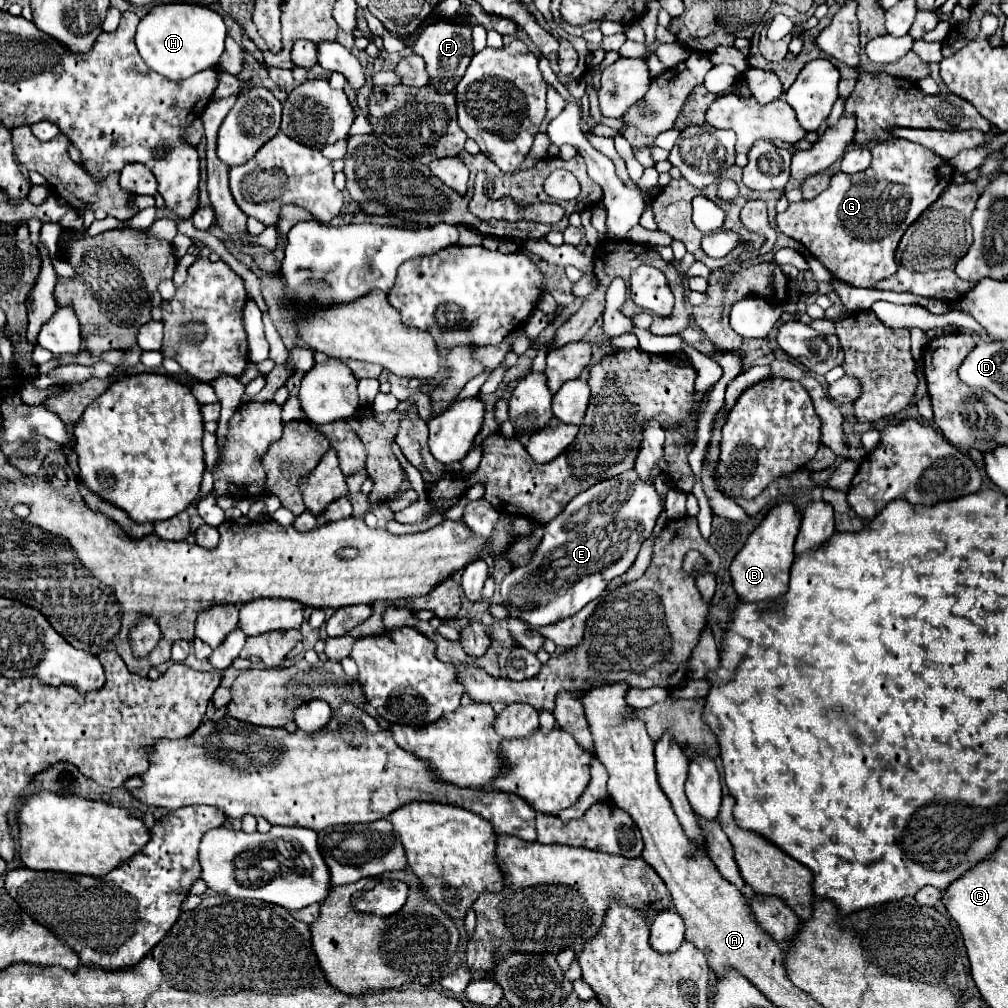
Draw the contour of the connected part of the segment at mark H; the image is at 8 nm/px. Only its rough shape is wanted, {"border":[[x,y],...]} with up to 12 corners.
{"border":[[158,4],[138,24],[142,60],[168,80],[216,68],[222,16]]}

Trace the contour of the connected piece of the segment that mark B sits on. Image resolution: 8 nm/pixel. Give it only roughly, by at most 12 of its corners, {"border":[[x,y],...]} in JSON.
{"border":[[774,506],[730,564],[740,602],[788,590],[802,516]]}

